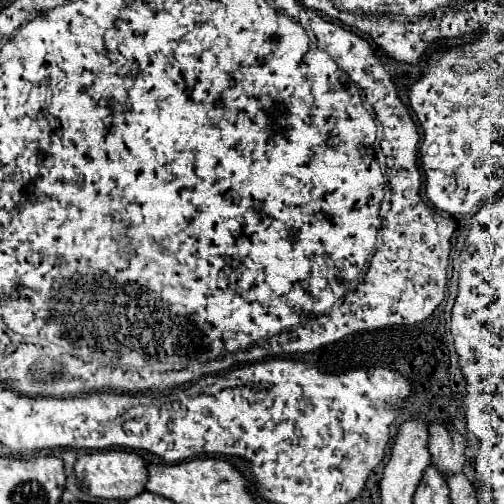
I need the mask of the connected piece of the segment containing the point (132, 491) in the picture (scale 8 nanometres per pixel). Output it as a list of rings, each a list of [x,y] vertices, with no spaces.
[[[94,451],[80,455],[74,463],[76,479],[80,481],[82,489],[92,497],[102,499],[130,499],[144,491],[144,483],[148,481],[146,461],[136,455],[134,451]]]

